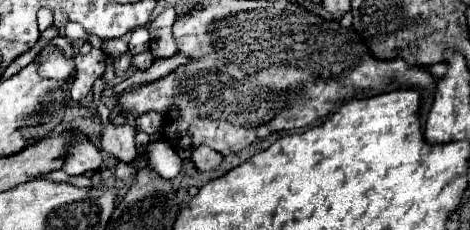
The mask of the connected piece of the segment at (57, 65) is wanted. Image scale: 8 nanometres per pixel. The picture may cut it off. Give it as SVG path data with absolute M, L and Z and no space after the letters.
M50 57L50 59L42 59L40 61L40 73L42 77L48 79L70 79L74 63L70 63L66 57Z

